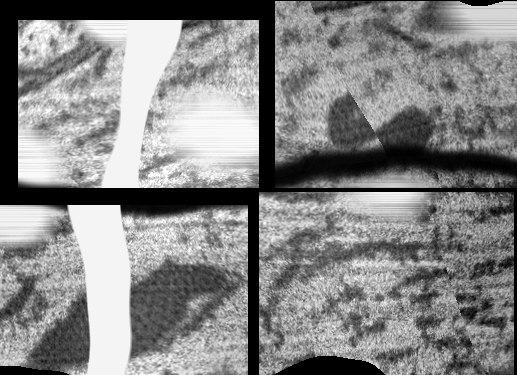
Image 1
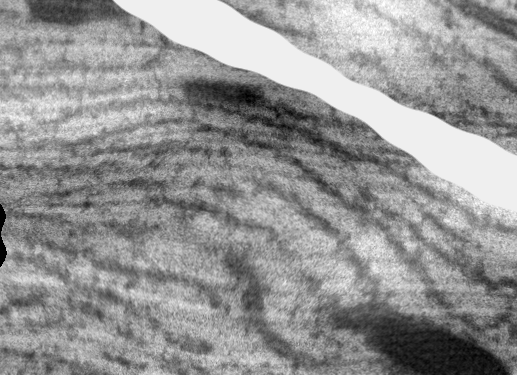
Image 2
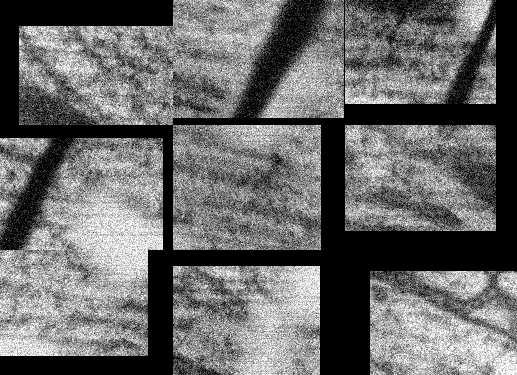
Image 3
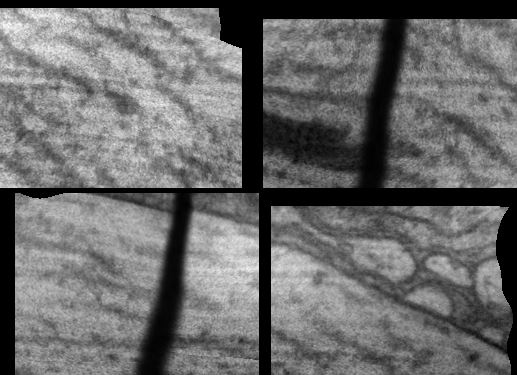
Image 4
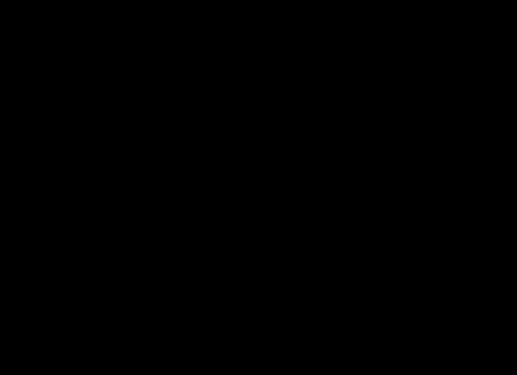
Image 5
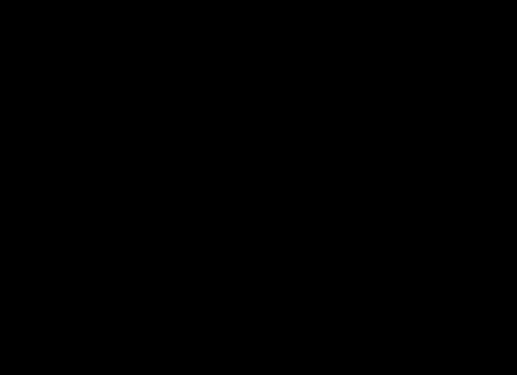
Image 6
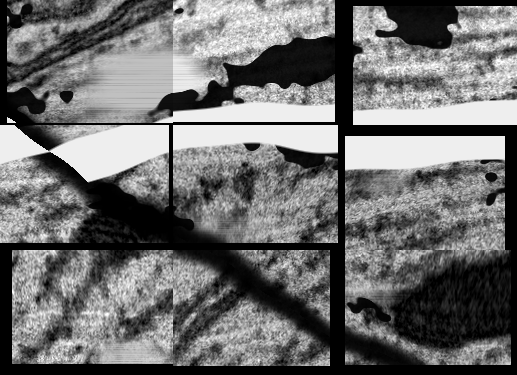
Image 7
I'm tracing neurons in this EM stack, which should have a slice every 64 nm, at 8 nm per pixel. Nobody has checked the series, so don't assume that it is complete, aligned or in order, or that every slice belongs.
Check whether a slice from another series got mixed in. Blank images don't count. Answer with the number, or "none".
none

